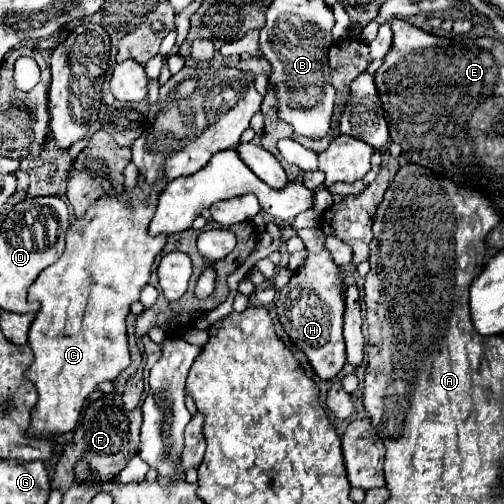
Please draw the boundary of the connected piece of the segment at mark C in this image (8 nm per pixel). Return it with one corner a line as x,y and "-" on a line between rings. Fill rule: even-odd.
138,176
134,188
124,188
118,196
100,196
100,200
68,228
64,254
52,266
40,272
36,282
30,286
30,300
38,300
42,304
28,334
28,344
34,350
34,362
26,370
26,376
36,384
40,394
32,412
32,426
28,430
30,436
52,438
72,432
78,426
82,410
88,406
88,394
94,392
98,384
112,382
130,364
126,316
130,312
130,304
140,298
142,286
148,284
152,270
150,266
162,252
168,238
148,236
148,224
164,188
164,180
150,186
144,182
144,176

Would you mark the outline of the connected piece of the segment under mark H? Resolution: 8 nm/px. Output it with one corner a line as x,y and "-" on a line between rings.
304,228
298,230
302,238
308,258
294,272
290,282
278,292
276,310
278,318
288,332
290,340
310,358
312,368
322,380
334,380
346,364
344,350
344,274
340,266
334,264
330,252
324,248
324,232
320,228

